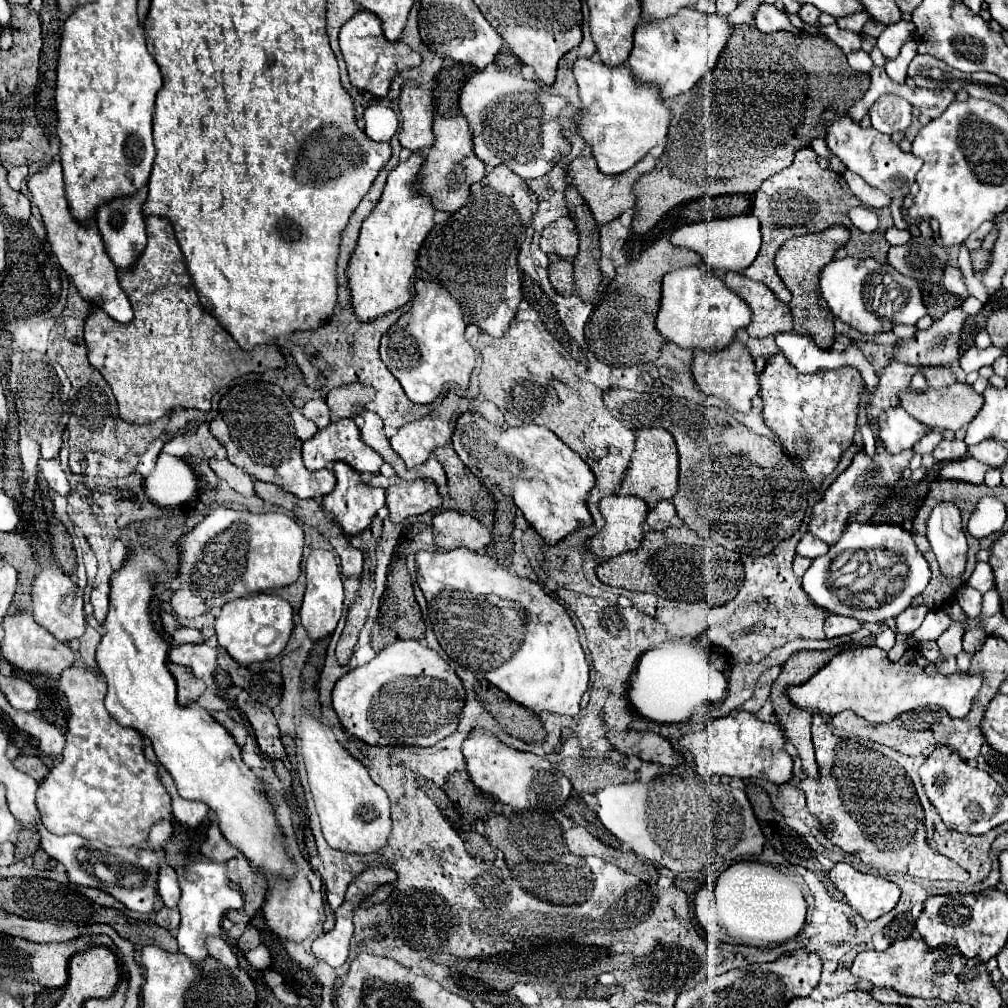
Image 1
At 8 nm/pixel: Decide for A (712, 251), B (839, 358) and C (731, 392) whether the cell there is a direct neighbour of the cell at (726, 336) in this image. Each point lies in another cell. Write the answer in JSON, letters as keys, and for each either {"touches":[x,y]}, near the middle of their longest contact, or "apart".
{"A":{"touches":[710,268]},"B":"apart","C":{"touches":[714,350]}}

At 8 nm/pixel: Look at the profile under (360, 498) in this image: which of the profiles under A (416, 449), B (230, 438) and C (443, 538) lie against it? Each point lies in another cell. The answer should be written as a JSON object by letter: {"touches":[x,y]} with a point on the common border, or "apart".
{"A":"apart","B":{"touches":[332,488]},"C":"apart"}

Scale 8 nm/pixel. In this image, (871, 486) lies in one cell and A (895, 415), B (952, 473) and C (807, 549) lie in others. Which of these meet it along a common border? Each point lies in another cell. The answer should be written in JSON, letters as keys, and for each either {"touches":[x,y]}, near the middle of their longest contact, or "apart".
{"A":{"touches":[892,454]},"B":"apart","C":{"touches":[819,539]}}

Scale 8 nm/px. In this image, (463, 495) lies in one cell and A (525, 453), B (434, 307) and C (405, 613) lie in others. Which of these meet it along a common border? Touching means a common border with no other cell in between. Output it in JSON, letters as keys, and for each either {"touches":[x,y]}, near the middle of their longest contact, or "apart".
{"A":{"touches":[468,467]},"B":"apart","C":"apart"}

